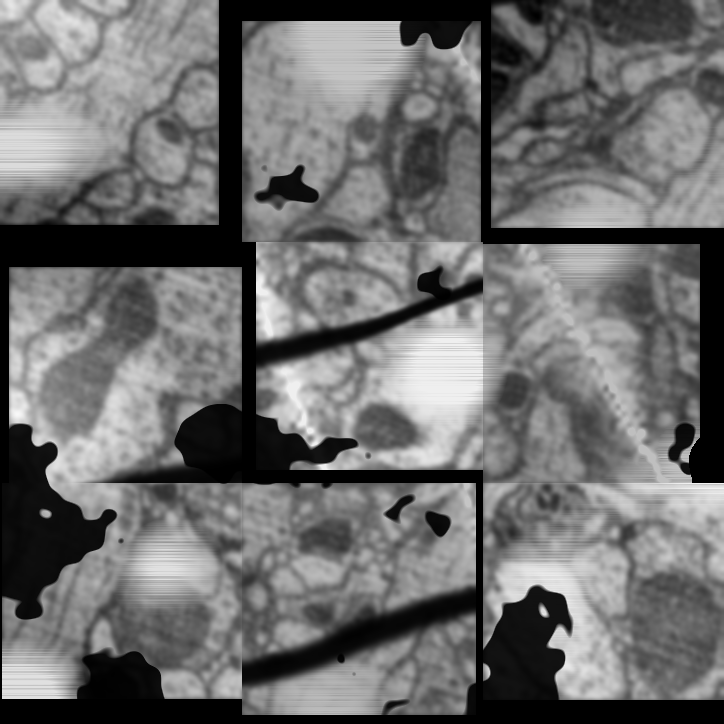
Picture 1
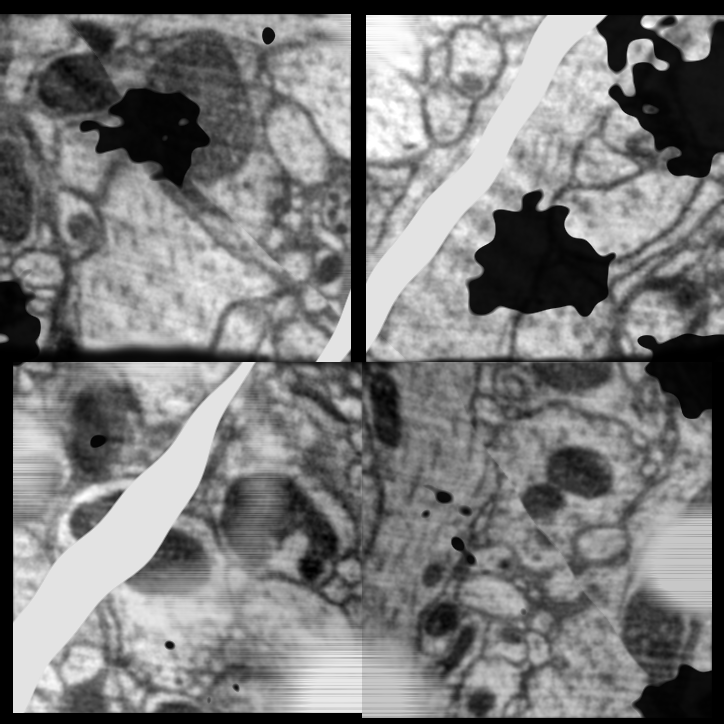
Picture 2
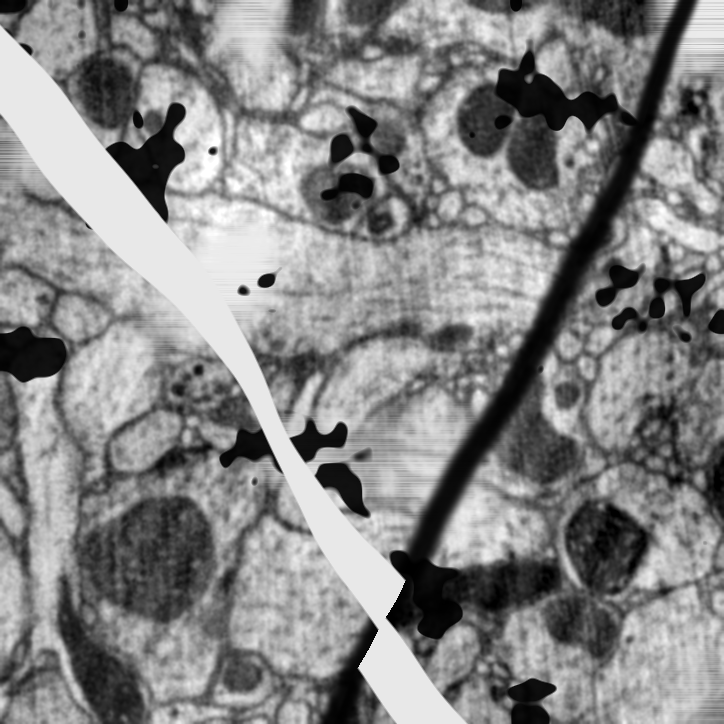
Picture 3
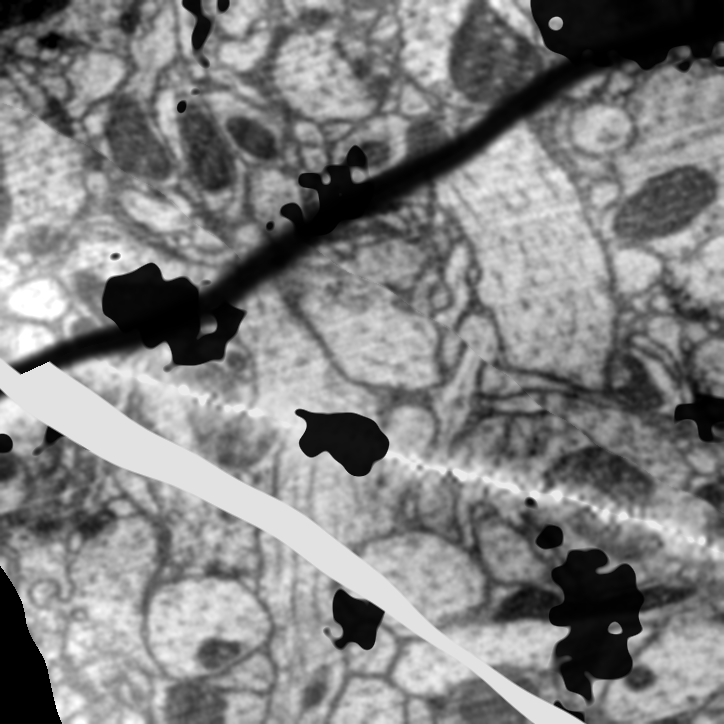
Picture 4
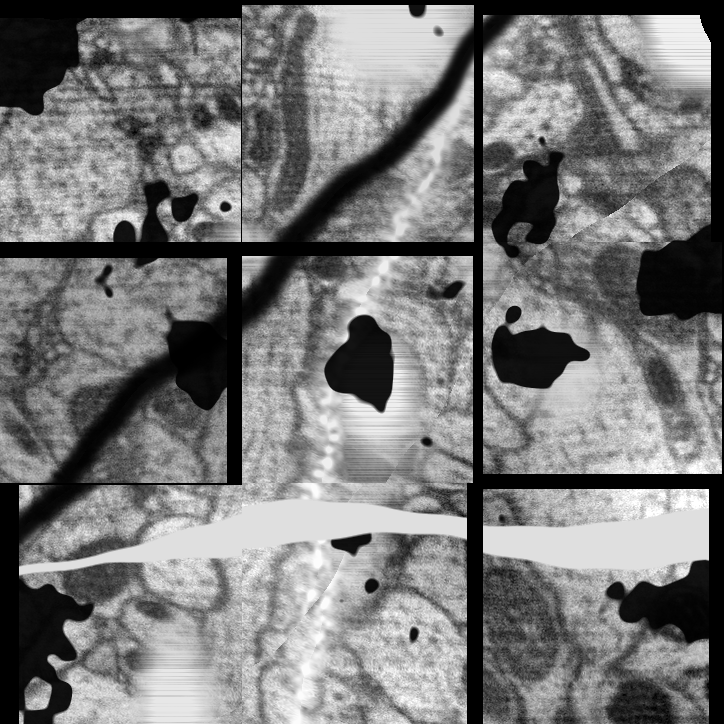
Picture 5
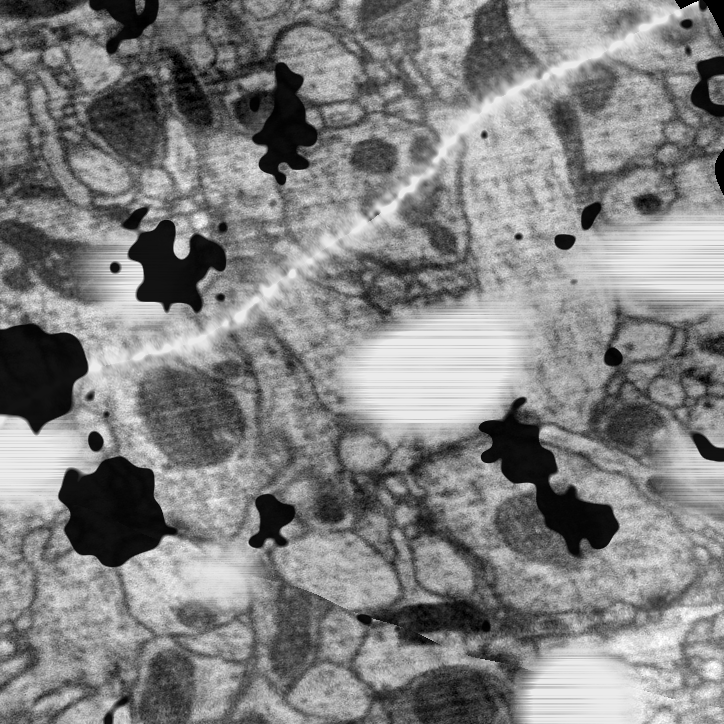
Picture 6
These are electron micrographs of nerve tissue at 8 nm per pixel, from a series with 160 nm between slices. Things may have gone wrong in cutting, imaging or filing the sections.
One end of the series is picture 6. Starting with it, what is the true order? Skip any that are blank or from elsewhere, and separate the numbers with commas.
6, 4, 3, 2, 1, 5

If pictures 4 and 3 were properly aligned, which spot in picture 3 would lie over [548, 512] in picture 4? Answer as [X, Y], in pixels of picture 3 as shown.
[171, 479]

